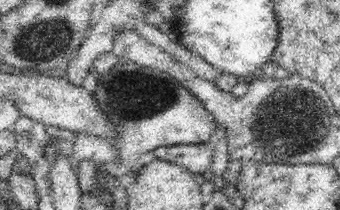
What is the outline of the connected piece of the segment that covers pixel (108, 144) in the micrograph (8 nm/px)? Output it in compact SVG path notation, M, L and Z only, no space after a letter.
M79 132L75 133L74 151L68 159L73 173L78 175L77 169L82 160L91 160L93 164L99 165L103 162L117 162L117 158L119 151L111 139Z

